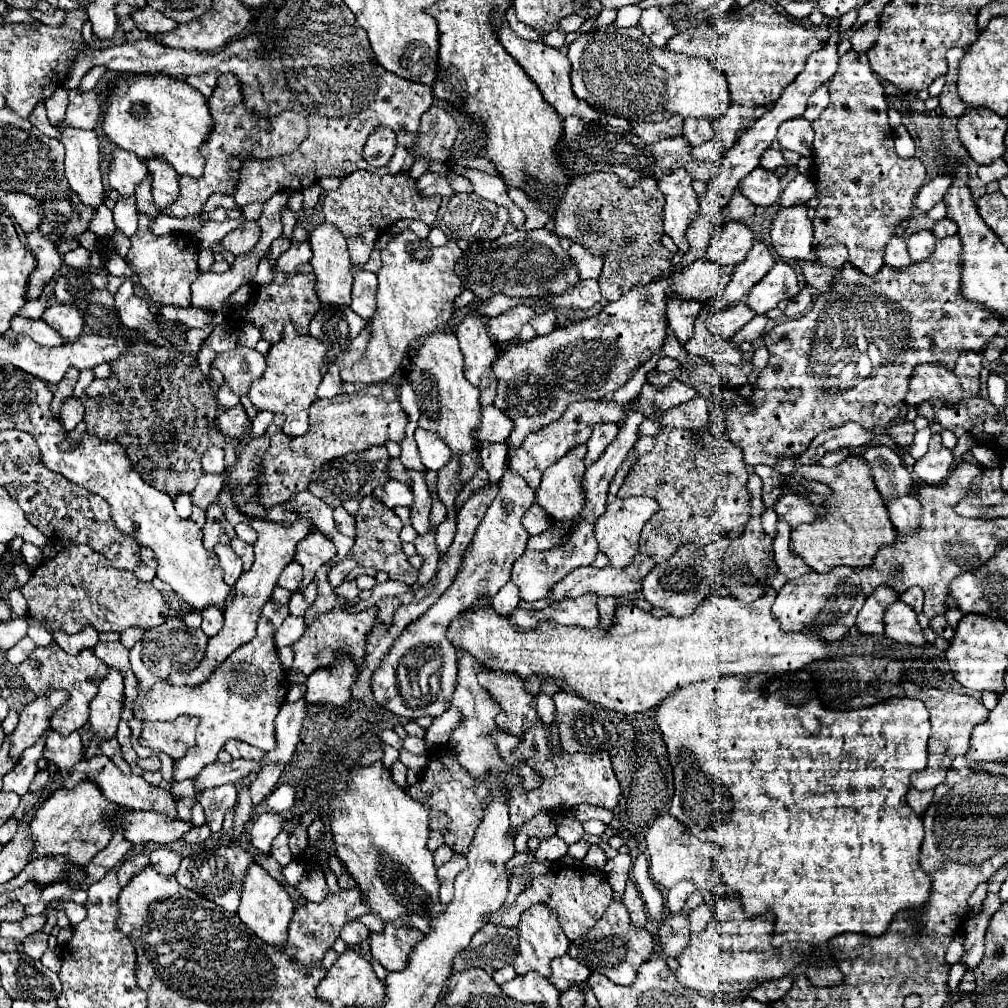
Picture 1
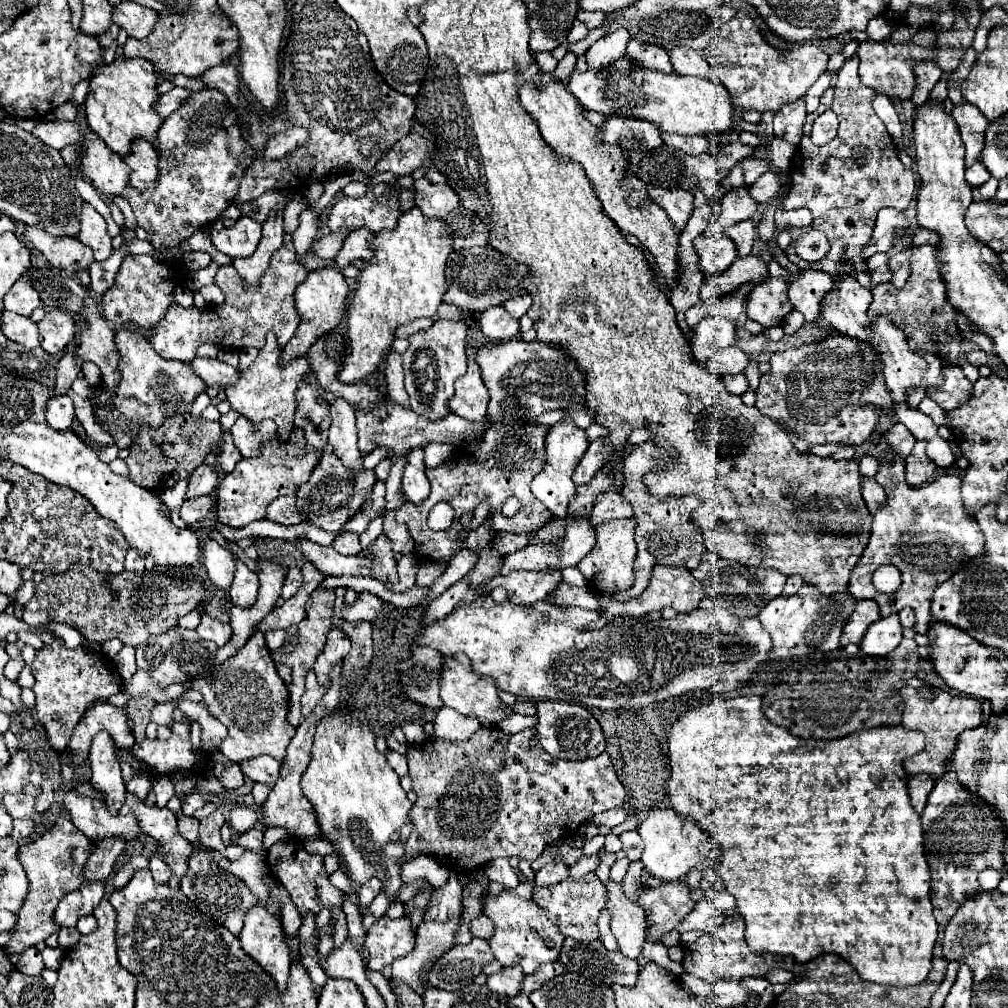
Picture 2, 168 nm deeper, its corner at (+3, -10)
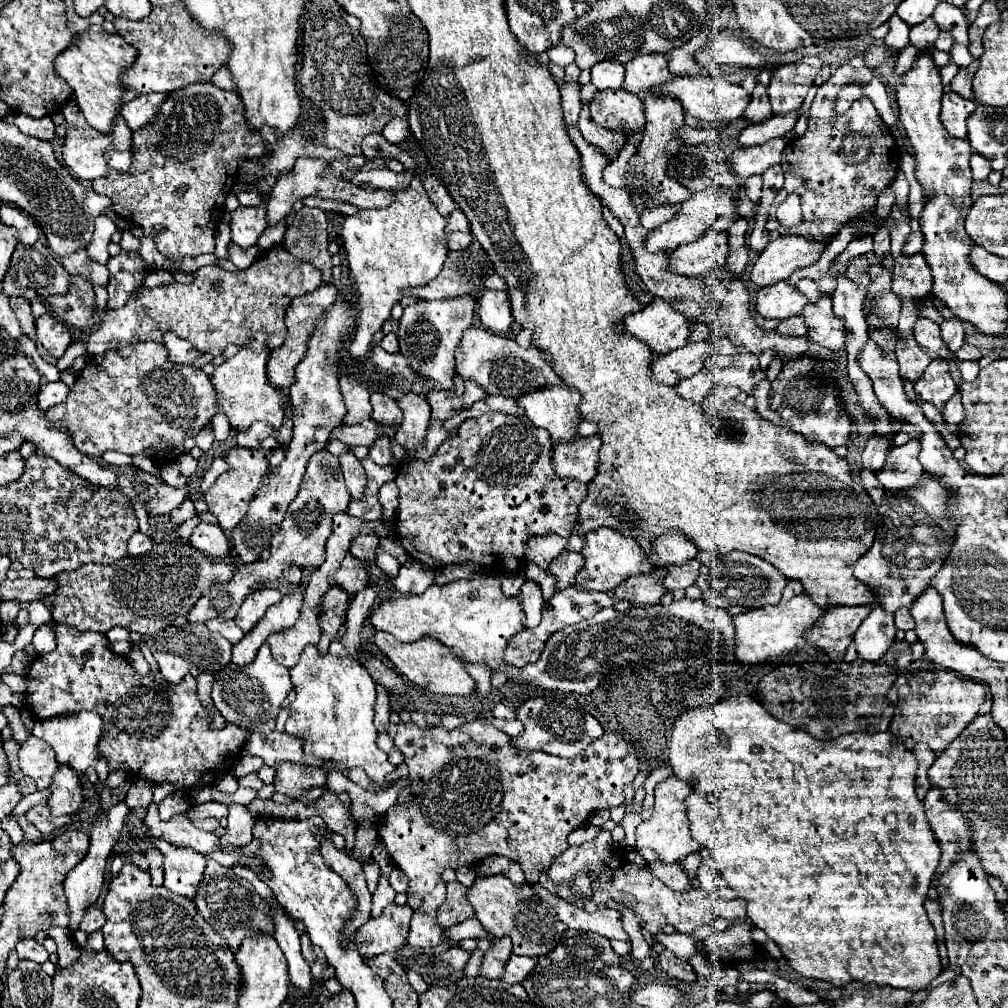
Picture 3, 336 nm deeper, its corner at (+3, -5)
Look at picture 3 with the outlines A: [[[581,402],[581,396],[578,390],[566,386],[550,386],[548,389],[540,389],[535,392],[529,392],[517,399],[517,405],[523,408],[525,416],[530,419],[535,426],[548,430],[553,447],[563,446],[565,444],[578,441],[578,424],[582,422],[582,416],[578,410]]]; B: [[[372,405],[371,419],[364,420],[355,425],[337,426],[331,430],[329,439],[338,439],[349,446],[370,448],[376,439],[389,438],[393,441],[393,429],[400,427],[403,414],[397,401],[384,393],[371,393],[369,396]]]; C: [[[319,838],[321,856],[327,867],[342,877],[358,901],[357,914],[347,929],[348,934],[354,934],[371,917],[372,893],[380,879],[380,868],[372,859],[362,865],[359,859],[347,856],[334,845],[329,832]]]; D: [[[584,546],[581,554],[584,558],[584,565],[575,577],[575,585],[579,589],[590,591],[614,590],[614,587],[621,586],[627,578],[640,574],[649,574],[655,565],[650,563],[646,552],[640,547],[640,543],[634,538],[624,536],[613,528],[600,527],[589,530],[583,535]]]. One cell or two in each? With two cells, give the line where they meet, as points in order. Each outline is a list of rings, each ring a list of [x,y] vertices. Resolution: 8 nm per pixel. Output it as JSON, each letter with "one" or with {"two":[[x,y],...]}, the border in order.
{"A":"one","B":{"two":[[370,419],[380,423],[393,424],[396,427]]},"C":{"two":[[363,865],[362,870],[366,886],[371,893]]},"D":"one"}

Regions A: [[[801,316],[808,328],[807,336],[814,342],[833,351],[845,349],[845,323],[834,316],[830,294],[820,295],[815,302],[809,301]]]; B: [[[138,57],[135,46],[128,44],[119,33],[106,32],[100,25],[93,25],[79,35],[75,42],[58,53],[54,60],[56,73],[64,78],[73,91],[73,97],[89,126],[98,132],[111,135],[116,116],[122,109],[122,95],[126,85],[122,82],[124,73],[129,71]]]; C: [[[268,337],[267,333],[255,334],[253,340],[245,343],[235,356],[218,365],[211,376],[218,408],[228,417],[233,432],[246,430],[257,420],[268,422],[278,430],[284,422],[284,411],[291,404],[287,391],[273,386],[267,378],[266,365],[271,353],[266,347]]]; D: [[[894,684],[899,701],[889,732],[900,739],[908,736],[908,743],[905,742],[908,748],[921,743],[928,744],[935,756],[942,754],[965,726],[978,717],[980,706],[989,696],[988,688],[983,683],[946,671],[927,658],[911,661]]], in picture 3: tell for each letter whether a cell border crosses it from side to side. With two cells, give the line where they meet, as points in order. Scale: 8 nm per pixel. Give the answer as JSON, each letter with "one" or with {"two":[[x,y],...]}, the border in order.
{"A":"one","B":"one","C":"one","D":"one"}

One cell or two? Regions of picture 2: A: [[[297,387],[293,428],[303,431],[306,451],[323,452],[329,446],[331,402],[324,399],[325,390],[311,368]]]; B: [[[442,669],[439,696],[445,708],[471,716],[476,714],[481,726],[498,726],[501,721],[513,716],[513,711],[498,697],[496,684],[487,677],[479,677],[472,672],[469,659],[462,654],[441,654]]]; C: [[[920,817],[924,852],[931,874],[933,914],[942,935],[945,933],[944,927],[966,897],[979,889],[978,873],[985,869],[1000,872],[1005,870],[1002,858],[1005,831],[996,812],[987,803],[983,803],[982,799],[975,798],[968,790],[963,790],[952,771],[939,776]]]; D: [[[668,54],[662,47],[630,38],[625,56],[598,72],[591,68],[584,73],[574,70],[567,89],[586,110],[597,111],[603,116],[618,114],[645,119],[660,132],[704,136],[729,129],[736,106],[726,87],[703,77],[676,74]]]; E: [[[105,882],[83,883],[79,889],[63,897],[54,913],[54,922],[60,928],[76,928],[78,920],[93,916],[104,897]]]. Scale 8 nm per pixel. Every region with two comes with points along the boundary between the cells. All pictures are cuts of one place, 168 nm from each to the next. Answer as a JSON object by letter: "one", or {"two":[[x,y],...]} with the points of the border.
{"A":"one","B":"one","C":"one","D":{"two":[[624,57],[633,64],[645,69],[653,69],[665,73],[673,72]]},"E":"one"}

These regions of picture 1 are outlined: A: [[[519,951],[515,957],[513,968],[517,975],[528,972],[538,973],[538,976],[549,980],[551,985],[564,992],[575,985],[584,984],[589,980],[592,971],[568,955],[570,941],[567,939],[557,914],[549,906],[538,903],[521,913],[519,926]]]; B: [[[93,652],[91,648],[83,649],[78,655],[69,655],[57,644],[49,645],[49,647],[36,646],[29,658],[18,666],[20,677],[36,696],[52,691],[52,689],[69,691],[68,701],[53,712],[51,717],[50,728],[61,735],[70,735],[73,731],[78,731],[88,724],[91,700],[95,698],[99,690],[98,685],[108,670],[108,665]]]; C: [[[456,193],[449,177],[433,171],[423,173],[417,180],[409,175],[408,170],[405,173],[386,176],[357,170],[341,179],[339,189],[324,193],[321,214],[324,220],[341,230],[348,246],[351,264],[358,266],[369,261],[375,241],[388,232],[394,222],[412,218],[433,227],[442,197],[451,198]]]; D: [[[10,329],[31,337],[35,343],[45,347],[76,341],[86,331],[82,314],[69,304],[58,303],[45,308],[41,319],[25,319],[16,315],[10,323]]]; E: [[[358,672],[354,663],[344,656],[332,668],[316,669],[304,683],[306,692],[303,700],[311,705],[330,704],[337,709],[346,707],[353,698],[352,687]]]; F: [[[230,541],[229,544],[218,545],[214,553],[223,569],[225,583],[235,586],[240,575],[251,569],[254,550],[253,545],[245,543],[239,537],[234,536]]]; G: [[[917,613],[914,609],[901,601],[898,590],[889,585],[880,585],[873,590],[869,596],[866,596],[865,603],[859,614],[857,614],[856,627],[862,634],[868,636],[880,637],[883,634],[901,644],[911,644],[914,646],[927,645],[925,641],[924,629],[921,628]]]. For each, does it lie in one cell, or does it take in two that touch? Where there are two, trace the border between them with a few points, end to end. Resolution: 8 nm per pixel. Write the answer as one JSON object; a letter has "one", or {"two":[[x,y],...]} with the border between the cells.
{"A":{"two":[[567,954],[557,956],[549,964],[551,972],[548,979]]},"B":"one","C":{"two":[[418,180],[417,186],[422,193],[427,195],[436,193],[441,197]]},"D":{"two":[[40,319],[44,320],[68,341]]},"E":"one","F":{"two":[[227,544],[241,560],[244,571]]},"G":{"two":[[899,597],[884,614],[884,633]]}}

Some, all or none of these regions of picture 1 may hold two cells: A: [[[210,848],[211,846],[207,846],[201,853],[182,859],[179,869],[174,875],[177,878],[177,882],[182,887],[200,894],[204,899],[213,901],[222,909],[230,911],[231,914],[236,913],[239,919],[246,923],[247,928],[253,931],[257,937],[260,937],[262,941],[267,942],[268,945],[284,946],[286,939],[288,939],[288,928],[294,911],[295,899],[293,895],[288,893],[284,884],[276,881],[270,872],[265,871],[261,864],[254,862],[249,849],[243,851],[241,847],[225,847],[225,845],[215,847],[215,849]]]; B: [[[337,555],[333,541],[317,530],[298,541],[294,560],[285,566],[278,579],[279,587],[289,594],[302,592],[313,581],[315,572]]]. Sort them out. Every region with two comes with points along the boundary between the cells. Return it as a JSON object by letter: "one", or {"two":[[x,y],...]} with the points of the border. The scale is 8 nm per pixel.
{"A":{"two":[[253,861],[247,867],[244,878],[241,881],[241,892],[236,912]]},"B":{"two":[[293,560],[299,563],[303,571],[302,579],[299,583],[300,591]]}}

